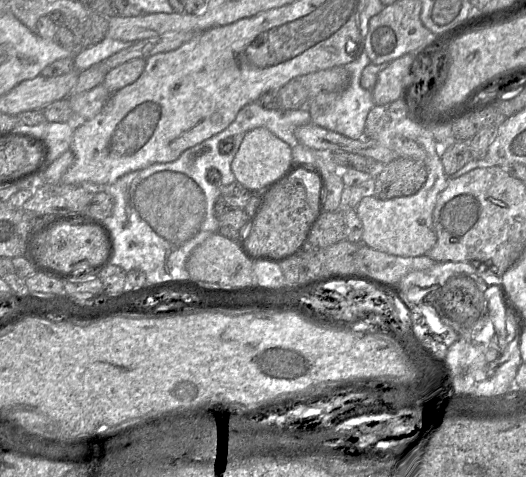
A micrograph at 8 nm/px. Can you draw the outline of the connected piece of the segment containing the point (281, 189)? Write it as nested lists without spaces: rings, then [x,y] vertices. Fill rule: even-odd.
[[[300,169],[290,178],[273,187],[264,197],[251,232],[246,240],[253,254],[282,256],[293,252],[305,239],[318,213],[321,178],[312,171]]]

